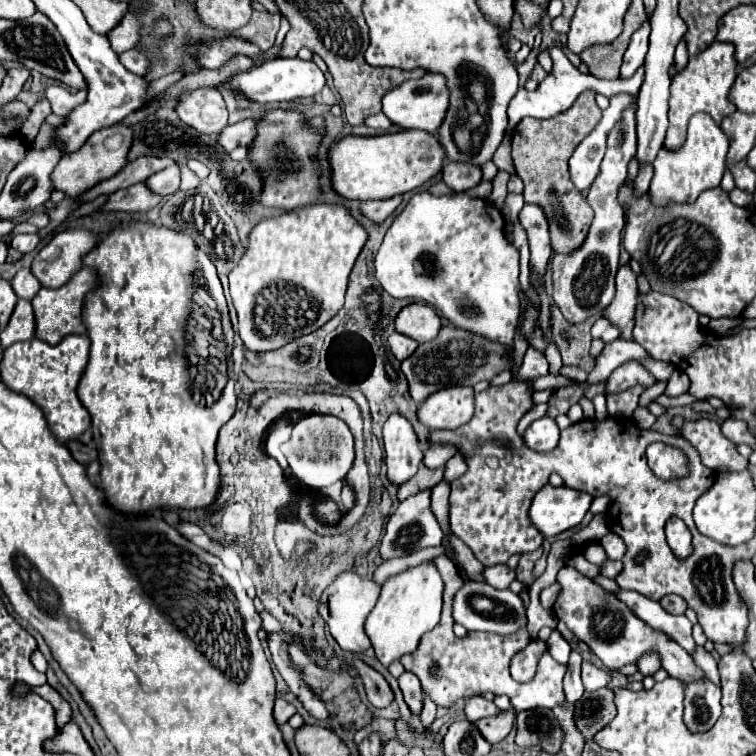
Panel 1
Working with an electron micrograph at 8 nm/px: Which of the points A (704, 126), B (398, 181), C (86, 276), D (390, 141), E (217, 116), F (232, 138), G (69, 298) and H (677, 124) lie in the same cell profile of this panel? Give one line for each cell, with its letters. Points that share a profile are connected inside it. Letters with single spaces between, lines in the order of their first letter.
A
B D
C G
E
F
H

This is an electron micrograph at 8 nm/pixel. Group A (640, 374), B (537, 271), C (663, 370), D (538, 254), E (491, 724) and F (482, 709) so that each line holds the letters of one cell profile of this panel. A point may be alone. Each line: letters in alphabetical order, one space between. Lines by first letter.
A
B D
C
E
F

